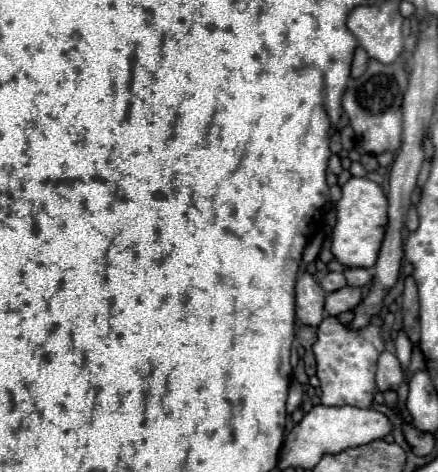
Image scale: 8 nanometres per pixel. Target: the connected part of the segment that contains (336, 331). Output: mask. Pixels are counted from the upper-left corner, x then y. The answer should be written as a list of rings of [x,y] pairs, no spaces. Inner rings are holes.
[[[325,316],[325,320],[319,324],[317,342],[313,346],[317,358],[317,378],[321,380],[321,404],[369,408],[373,404],[373,394],[377,390],[377,358],[383,350],[385,342],[381,338],[381,328],[377,324],[353,330],[347,324],[341,324],[337,316]]]

